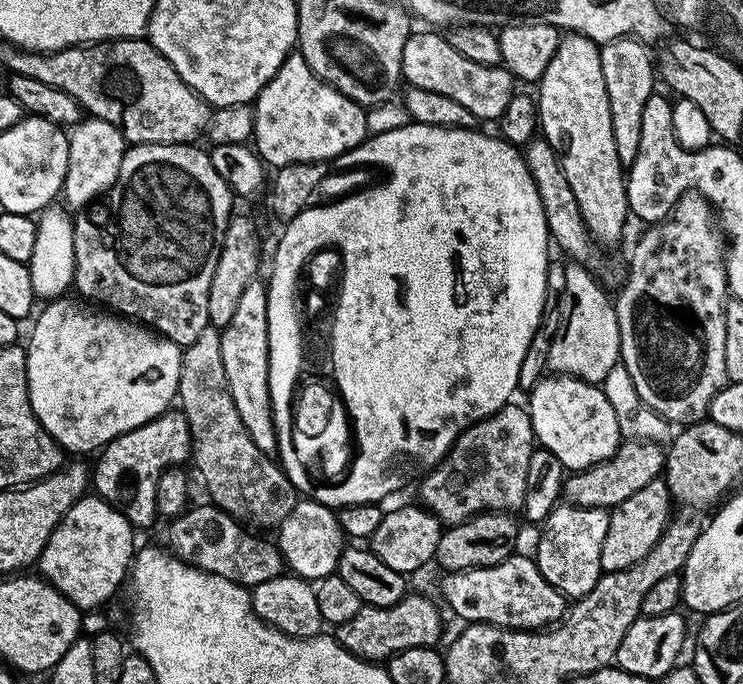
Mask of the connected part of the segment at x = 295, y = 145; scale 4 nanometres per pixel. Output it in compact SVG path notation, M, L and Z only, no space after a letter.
M299 54L285 58L278 74L274 74L270 82L266 82L266 86L256 95L254 101L254 130L252 131L254 148L265 165L273 169L294 162L318 162L319 164L335 162L340 155L354 151L358 145L363 144L369 135L365 105L346 98L346 94L322 82L314 74L314 70L306 66L306 62Z

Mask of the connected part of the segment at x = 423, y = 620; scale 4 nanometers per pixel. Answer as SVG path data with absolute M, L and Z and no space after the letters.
M406 594L394 606L370 606L364 604L350 622L335 625L334 638L350 654L369 662L386 662L402 650L431 648L439 645L444 632L444 620L440 617L441 605L424 596Z

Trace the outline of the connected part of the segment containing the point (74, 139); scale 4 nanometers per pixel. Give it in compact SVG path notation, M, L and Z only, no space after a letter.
M84 118L73 124L68 132L68 169L62 189L63 203L69 209L80 210L103 197L118 178L125 147L124 135L110 122Z

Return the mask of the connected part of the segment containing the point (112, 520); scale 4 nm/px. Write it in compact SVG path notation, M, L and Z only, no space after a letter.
M85 494L81 500L74 502L74 506L70 506L62 522L58 522L54 534L50 534L50 542L46 542L38 561L39 575L81 610L99 609L99 604L106 603L129 575L134 559L132 535L134 535L132 523L118 510L114 510L114 506L107 504L101 496Z

